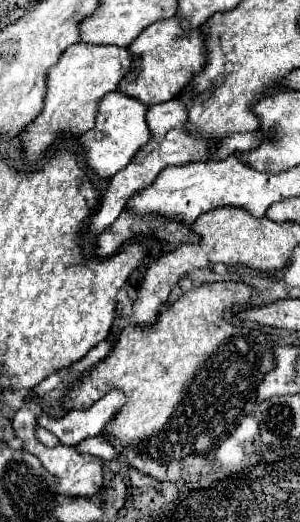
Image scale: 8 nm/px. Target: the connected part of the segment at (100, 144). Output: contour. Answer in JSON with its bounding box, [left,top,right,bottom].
[81,90,151,178]

